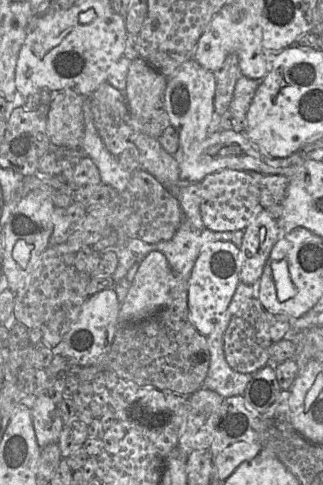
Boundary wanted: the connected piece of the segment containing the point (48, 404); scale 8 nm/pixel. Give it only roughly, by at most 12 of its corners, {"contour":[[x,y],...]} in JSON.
{"contour":[[48,394],[31,400],[40,448],[57,443],[64,424]]}

